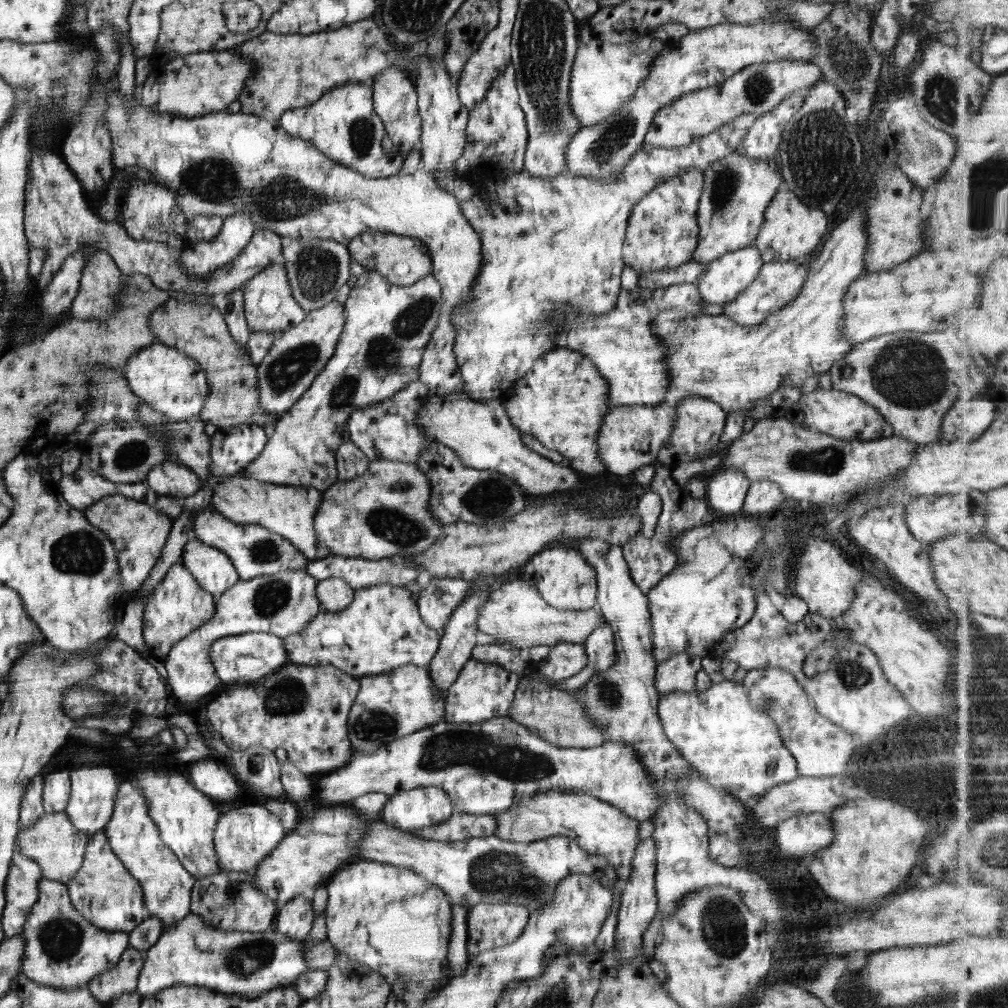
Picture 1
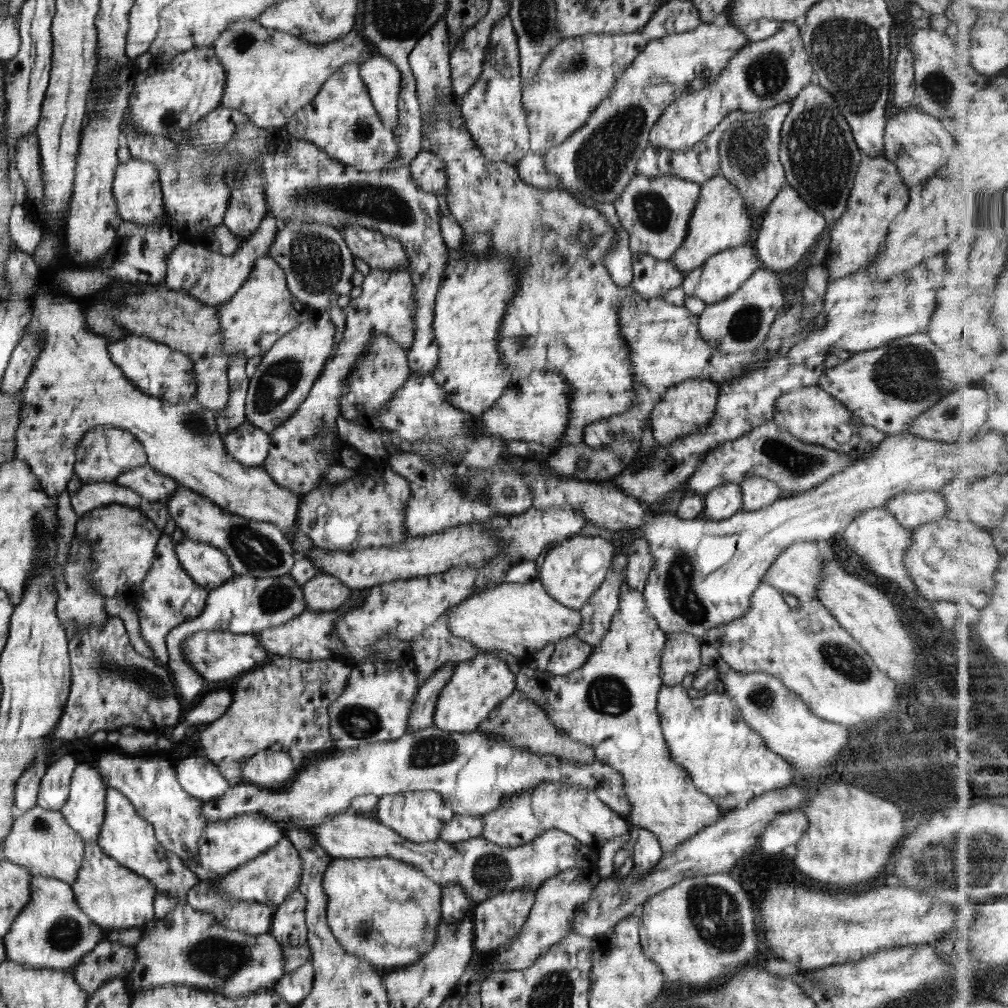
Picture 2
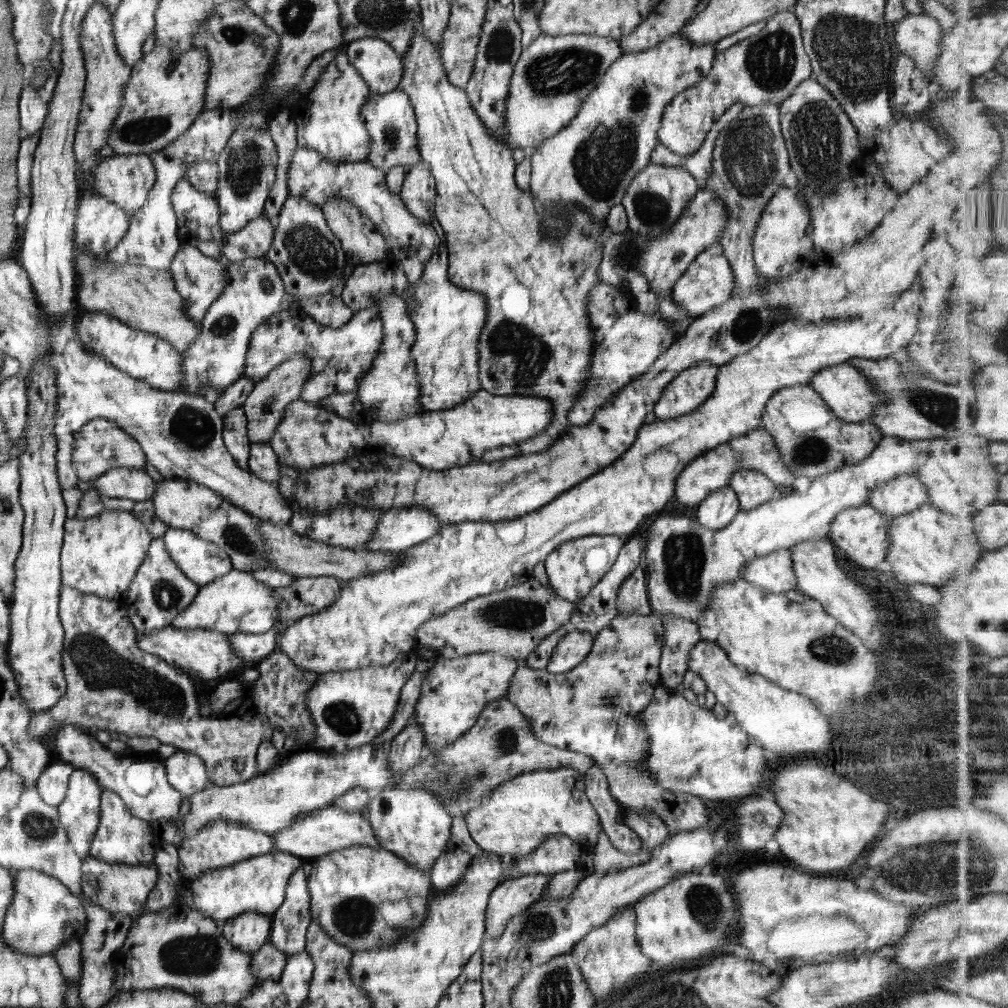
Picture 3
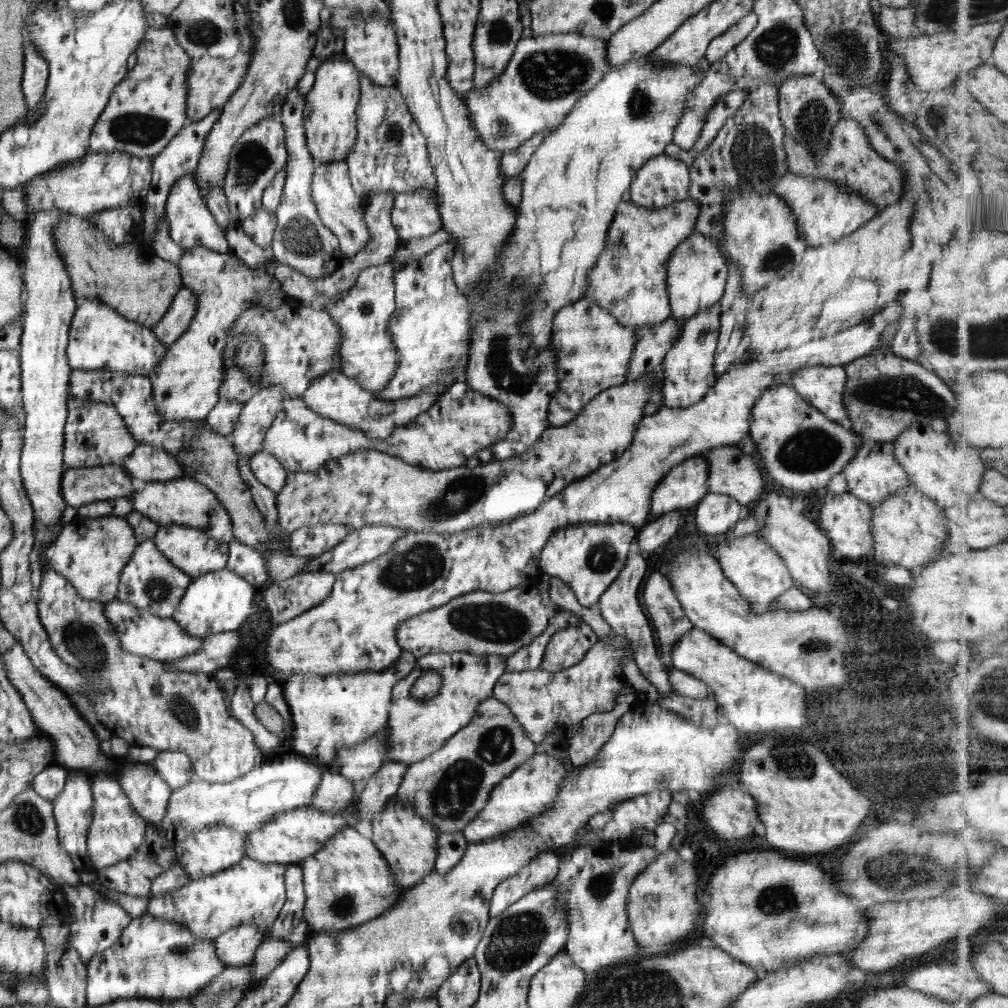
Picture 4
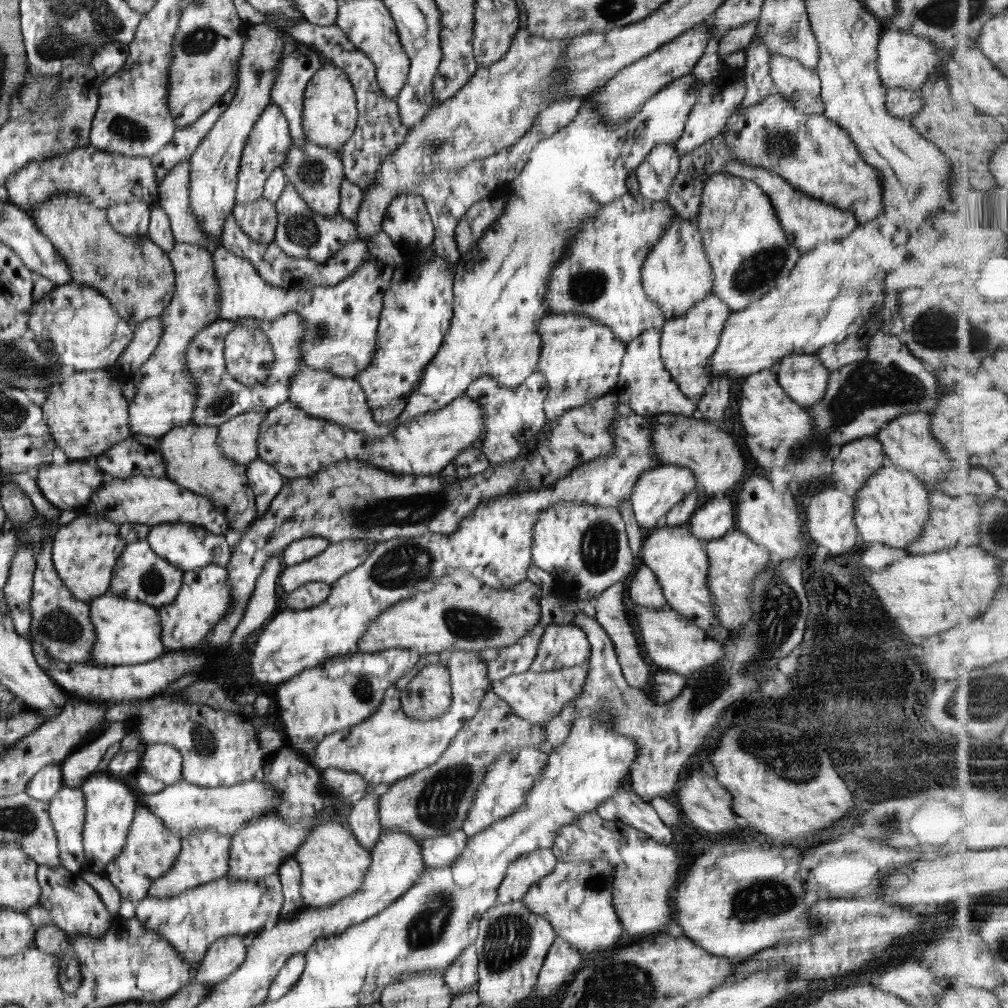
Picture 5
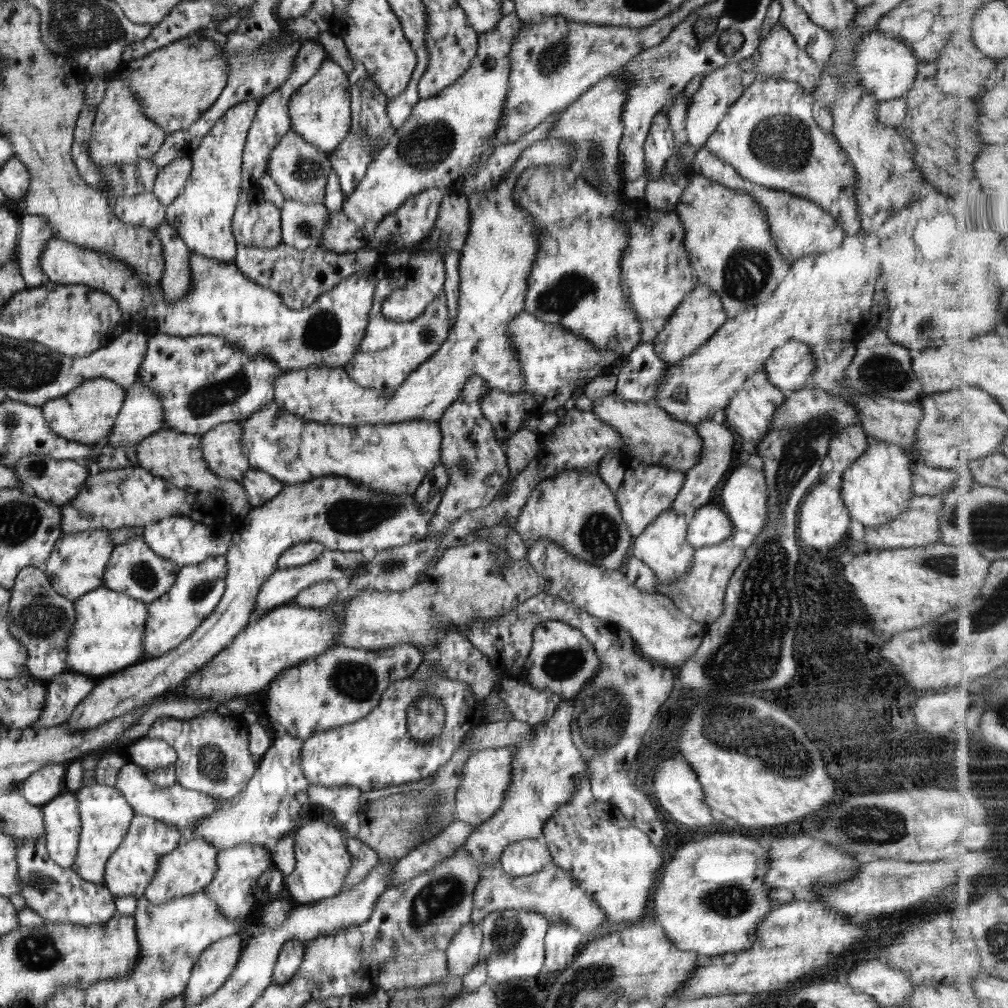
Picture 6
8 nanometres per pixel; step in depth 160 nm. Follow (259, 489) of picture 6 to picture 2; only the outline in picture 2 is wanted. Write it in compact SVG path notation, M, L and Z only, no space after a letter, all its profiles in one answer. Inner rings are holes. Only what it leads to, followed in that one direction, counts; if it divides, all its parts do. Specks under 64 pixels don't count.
M246 418L234 431L222 435L220 439L224 451L235 462L248 467L261 467L270 447L268 434L248 423Z

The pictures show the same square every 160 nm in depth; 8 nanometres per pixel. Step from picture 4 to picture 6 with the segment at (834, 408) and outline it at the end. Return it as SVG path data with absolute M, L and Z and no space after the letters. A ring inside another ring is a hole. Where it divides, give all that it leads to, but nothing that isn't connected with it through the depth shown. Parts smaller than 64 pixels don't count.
M787 340L764 362L763 371L768 382L787 397L797 390L805 389L811 382L816 362L808 345Z

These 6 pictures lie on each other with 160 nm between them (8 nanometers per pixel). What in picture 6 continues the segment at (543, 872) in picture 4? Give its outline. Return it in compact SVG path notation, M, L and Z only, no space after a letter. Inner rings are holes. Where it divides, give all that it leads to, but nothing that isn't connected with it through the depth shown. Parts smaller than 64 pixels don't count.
M527 838L508 844L499 860L503 873L512 878L540 872L551 862L550 852L540 838Z

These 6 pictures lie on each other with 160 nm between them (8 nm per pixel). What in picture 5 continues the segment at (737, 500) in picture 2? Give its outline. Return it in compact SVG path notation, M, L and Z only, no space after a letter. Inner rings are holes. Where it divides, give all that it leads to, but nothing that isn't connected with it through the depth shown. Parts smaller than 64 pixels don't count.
M729 496L704 499L689 519L690 533L700 541L719 539L734 532L734 505Z

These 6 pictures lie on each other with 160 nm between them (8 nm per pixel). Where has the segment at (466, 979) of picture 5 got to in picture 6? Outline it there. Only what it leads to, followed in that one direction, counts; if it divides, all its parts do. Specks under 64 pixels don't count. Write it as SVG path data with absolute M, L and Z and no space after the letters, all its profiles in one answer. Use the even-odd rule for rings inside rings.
M469 922L458 928L446 948L446 967L450 976L463 977L473 964L480 960L481 929L479 924Z

